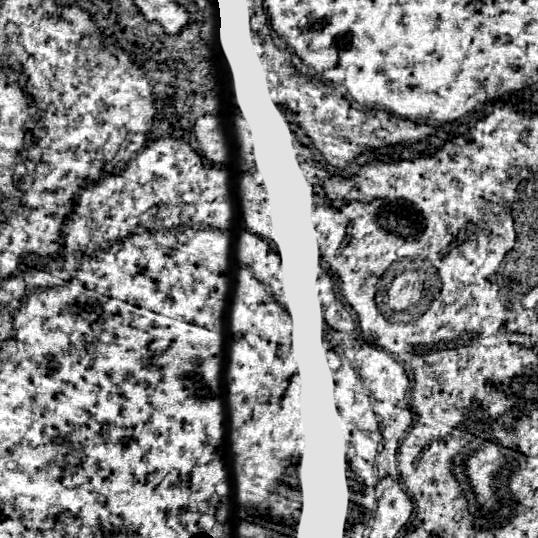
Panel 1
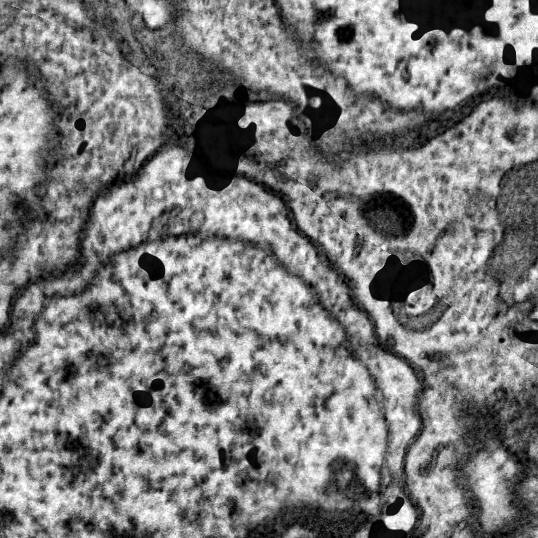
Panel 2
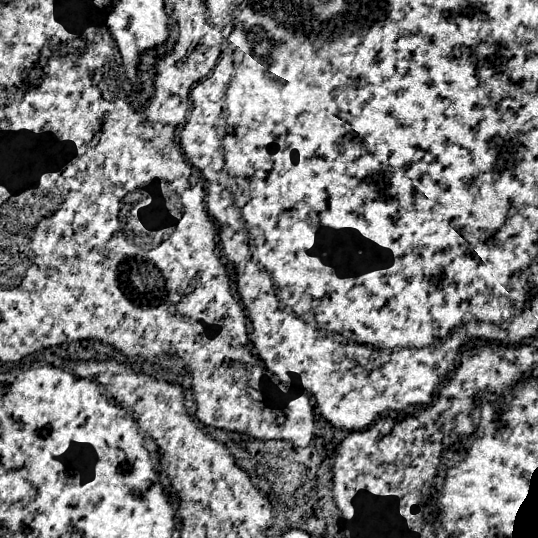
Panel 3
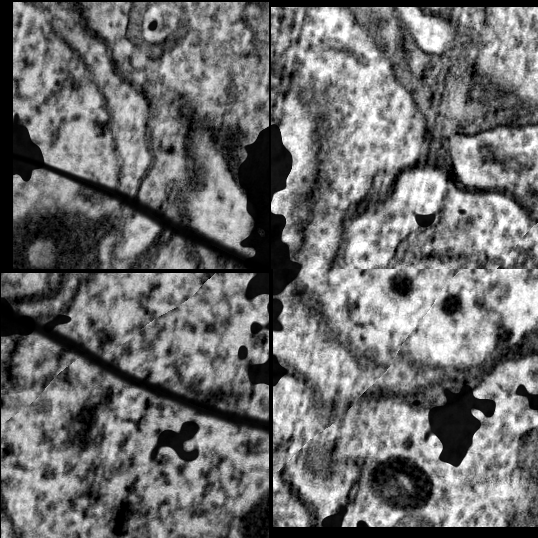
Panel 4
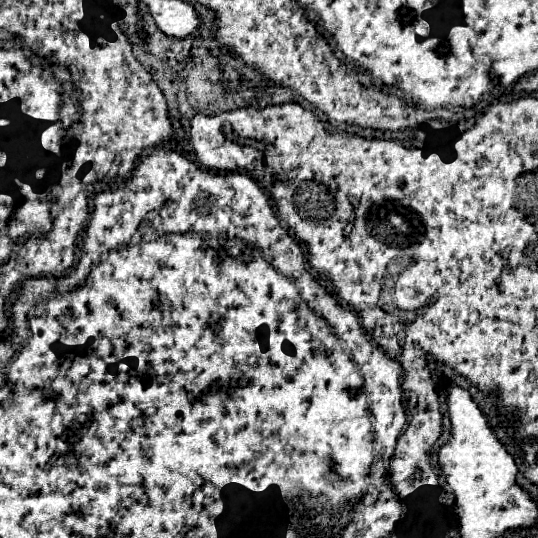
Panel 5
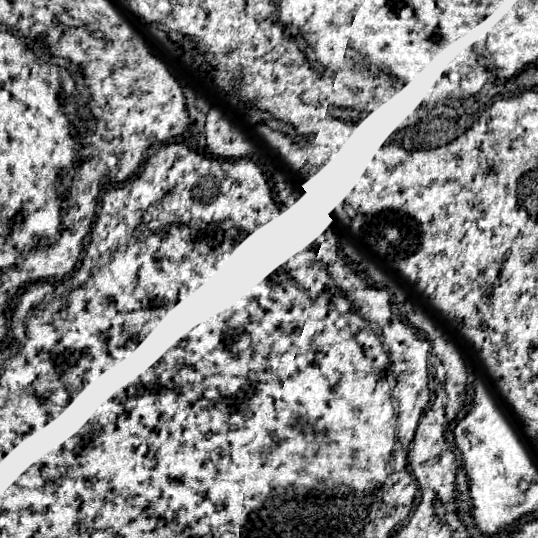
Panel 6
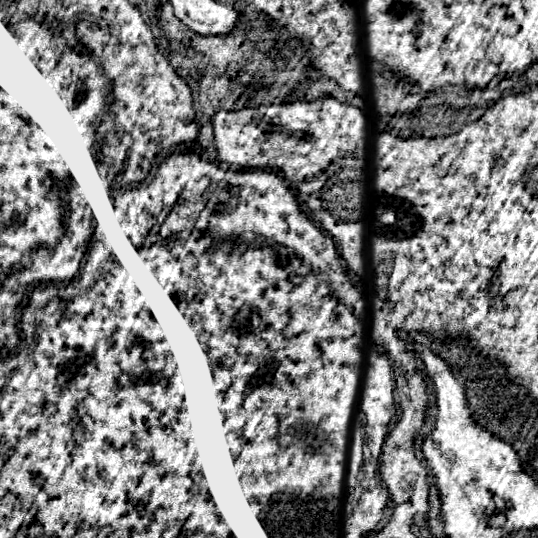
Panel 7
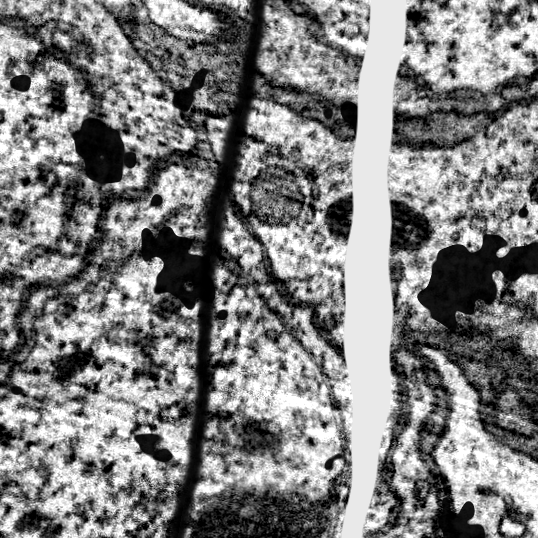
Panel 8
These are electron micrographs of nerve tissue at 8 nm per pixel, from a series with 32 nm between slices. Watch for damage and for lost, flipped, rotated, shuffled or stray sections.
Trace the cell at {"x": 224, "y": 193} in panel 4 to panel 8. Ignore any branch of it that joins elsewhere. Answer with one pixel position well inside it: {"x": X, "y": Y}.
{"x": 489, "y": 480}

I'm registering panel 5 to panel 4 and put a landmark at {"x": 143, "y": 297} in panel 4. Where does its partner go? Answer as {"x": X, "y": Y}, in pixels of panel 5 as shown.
{"x": 154, "y": 278}

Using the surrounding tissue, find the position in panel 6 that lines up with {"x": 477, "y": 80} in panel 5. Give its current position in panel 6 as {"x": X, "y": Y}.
{"x": 477, "y": 76}

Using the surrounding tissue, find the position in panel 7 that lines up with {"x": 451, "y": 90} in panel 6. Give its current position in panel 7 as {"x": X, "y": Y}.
{"x": 456, "y": 84}

